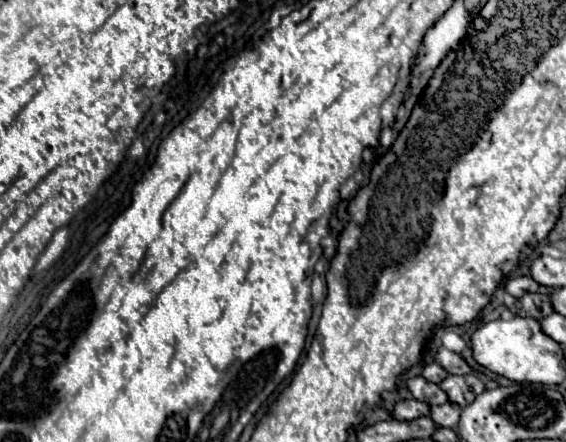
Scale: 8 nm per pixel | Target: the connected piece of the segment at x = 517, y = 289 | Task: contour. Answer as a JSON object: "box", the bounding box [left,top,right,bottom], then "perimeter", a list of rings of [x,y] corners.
{"box":[505,277,541,297],"perimeter":[[[515,277],[515,279],[509,279],[505,283],[505,289],[513,295],[513,297],[523,297],[525,293],[535,293],[541,285],[531,279],[531,277]]]}

